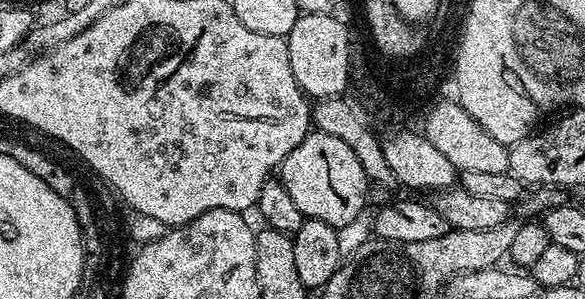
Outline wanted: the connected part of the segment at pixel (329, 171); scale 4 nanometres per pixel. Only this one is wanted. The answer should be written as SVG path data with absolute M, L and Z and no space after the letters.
M320 129L310 130L279 168L279 181L291 193L295 209L305 219L318 219L327 225L344 229L361 215L365 207L365 190L371 187L358 157L351 145L345 144L339 135L332 135Z

